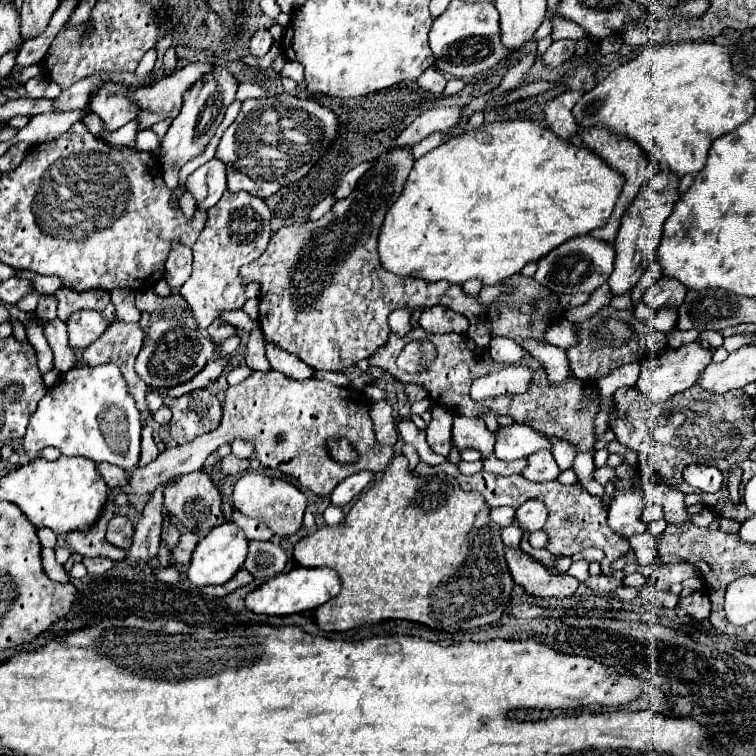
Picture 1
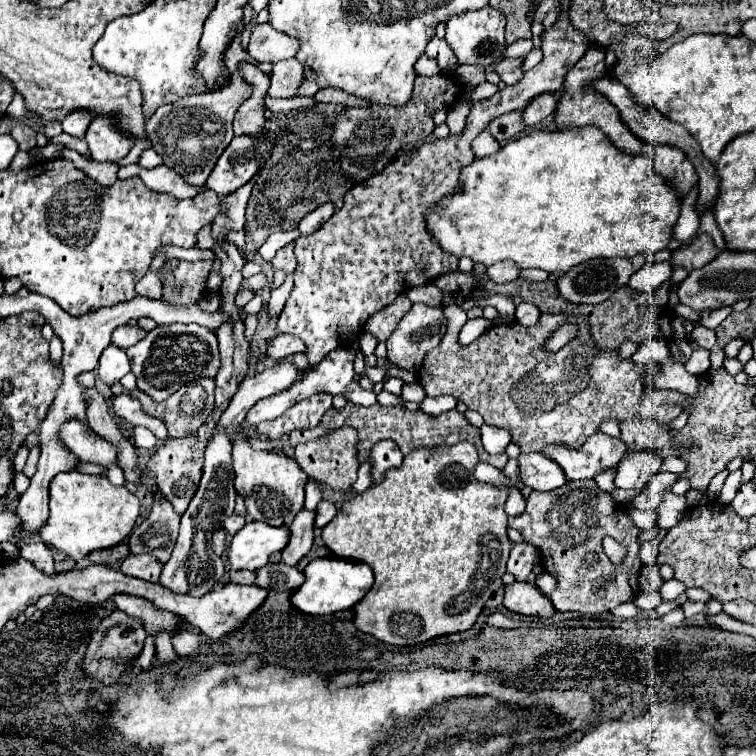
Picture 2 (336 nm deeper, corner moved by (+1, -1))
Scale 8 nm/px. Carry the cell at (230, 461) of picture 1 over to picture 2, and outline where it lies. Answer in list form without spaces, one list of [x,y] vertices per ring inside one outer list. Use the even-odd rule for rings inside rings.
[[[346,404],[346,408],[342,410],[334,410],[330,408],[330,412],[326,412],[326,416],[322,418],[322,422],[316,426],[316,428],[308,428],[308,430],[294,430],[290,434],[290,442],[292,444],[298,444],[298,442],[308,442],[308,440],[318,440],[318,438],[324,438],[328,432],[336,430],[336,428],[342,428],[342,426],[352,426],[358,430],[358,442],[356,442],[356,452],[358,452],[358,462],[362,464],[368,454],[370,454],[370,448],[380,442],[380,440],[394,440],[398,444],[398,448],[408,454],[408,448],[414,450],[414,448],[434,448],[434,446],[452,446],[460,440],[470,440],[476,448],[478,448],[478,454],[480,454],[480,460],[482,462],[488,462],[492,464],[494,468],[498,470],[504,470],[506,462],[508,462],[508,456],[506,454],[498,454],[498,456],[492,456],[488,454],[484,448],[482,448],[482,442],[480,442],[480,432],[478,428],[470,426],[468,420],[458,412],[458,410],[450,410],[450,412],[444,412],[440,416],[428,416],[424,414],[422,410],[416,410],[416,412],[410,412],[406,410],[404,406],[380,406],[380,404],[374,404],[370,408],[366,406],[354,406],[354,404]]]

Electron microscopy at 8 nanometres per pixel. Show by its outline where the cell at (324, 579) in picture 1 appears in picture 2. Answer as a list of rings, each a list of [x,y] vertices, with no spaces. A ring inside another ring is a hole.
[[[318,558],[312,560],[304,570],[304,584],[298,588],[298,592],[292,594],[292,600],[296,608],[302,608],[302,612],[310,612],[312,616],[318,614],[334,614],[340,610],[348,610],[356,606],[366,592],[374,584],[374,572],[364,562],[352,562],[344,558]]]

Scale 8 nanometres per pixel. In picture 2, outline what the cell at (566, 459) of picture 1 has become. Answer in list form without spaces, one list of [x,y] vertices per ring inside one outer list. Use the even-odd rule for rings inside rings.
[[[602,472],[596,478],[596,484],[604,490],[604,492],[612,492],[614,490],[614,472]]]

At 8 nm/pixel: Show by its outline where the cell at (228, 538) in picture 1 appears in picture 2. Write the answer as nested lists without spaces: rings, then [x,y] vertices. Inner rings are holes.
[[[248,522],[228,548],[228,562],[234,570],[258,570],[268,564],[270,554],[282,552],[290,540],[288,526],[270,526],[262,522]]]

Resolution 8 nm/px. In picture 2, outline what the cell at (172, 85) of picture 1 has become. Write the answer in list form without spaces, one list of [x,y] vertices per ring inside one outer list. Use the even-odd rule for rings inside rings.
[[[110,116],[94,118],[84,140],[88,144],[90,158],[96,162],[118,162],[136,142],[130,140],[130,136],[122,136],[122,132],[114,132],[114,120],[110,120]]]

